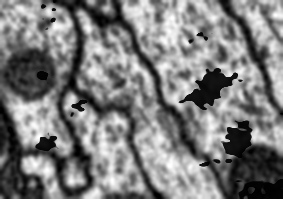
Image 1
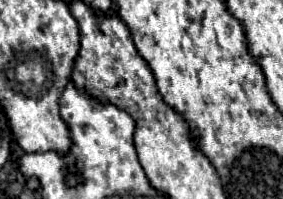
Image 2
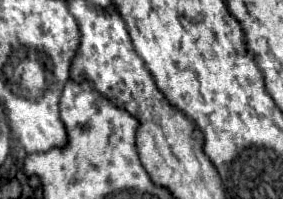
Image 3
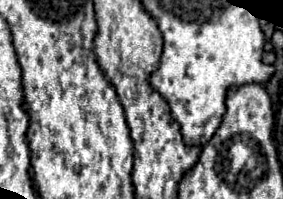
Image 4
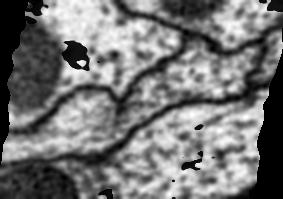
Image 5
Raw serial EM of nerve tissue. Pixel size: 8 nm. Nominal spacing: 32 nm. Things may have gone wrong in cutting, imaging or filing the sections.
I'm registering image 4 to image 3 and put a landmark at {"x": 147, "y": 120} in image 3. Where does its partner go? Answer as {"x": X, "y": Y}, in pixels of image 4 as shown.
{"x": 143, "y": 78}

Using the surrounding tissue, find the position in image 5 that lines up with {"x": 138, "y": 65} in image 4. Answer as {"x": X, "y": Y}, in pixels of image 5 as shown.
{"x": 108, "y": 107}

